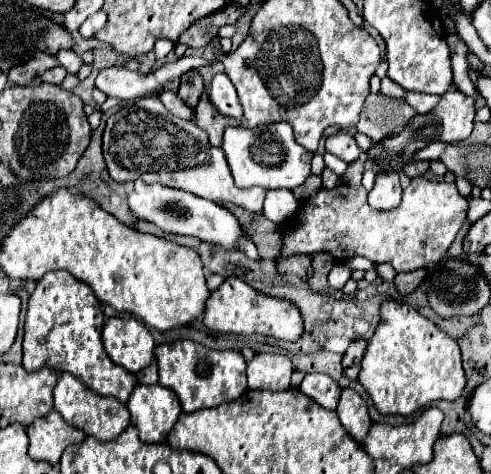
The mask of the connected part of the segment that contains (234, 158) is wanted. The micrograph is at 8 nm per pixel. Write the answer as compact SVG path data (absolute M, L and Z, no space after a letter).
M263 122L257 128L229 126L223 134L223 152L235 178L237 188L287 188L301 186L311 174L313 152L295 142L295 132L289 122Z

